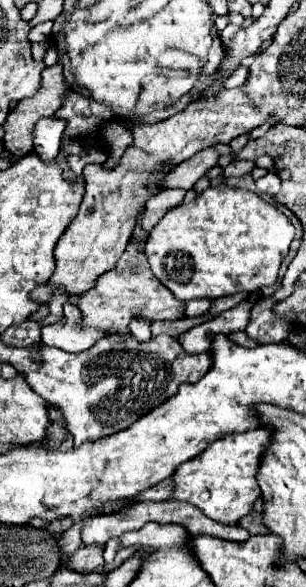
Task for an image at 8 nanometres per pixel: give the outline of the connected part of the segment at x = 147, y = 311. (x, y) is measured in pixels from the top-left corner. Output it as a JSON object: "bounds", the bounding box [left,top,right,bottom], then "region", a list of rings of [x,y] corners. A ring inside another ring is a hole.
{"bounds":[75,211,183,335],"region":[[[143,211],[137,215],[133,237],[125,253],[117,261],[117,265],[99,275],[99,279],[89,291],[75,297],[77,299],[75,307],[81,311],[81,325],[95,327],[109,335],[129,335],[131,333],[129,325],[133,319],[147,319],[153,323],[153,321],[175,321],[183,317],[183,305],[169,293],[169,289],[165,289],[165,285],[161,285],[161,281],[157,281],[157,277],[153,277],[145,251],[139,249],[141,239],[147,239],[147,231],[141,227],[141,221]]]}

